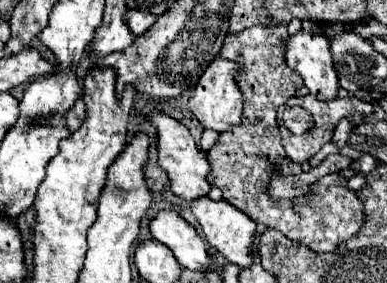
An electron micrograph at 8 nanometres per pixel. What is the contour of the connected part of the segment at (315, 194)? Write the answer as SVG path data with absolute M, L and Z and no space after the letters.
M250 27L236 35L226 35L218 57L230 57L242 65L236 83L244 95L244 115L240 127L224 131L216 145L208 150L207 158L212 165L208 181L222 191L224 201L242 209L252 221L276 229L288 239L308 245L316 253L332 253L340 243L358 235L364 225L362 201L358 201L356 191L348 189L346 177L326 175L310 185L308 193L296 199L276 201L266 193L272 175L300 173L300 165L290 161L280 145L276 117L276 109L304 85L302 77L286 65L286 39L286 27Z

